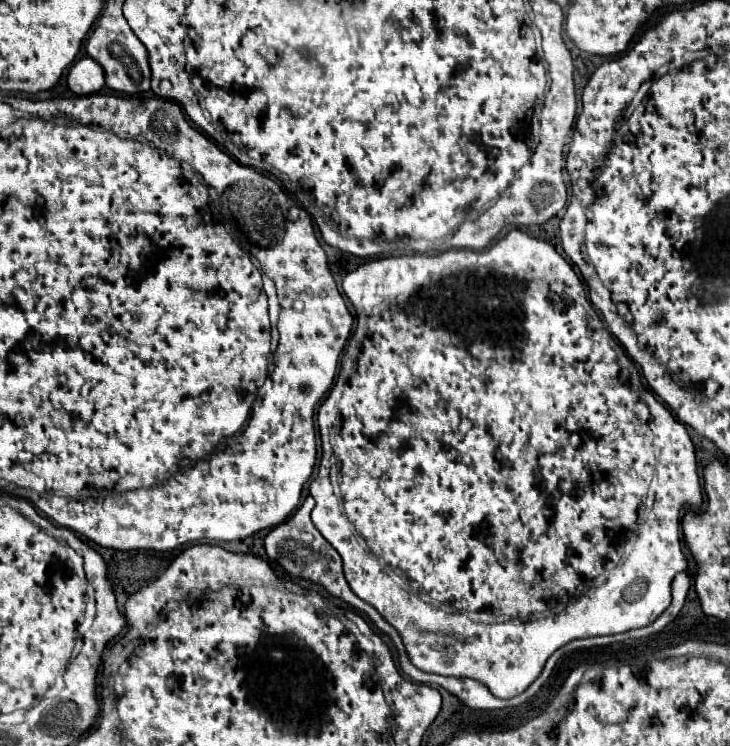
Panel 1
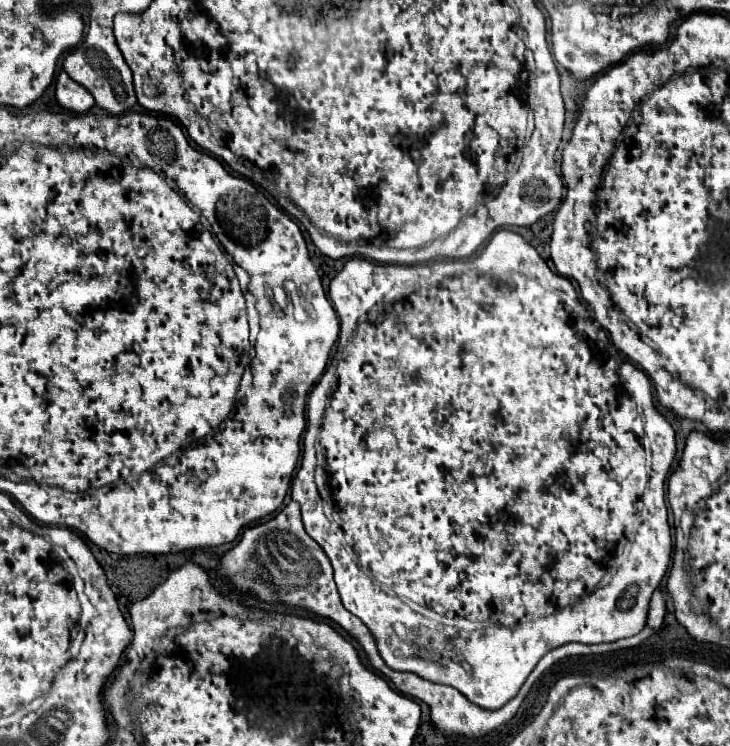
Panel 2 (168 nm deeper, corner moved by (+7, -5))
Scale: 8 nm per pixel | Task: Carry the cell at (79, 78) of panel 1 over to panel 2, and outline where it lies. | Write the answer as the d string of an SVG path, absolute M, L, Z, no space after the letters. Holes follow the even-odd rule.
M64 71L56 79L56 99L62 107L74 113L86 113L94 107L94 99L88 95L88 89L80 87L80 83L70 79L70 75Z

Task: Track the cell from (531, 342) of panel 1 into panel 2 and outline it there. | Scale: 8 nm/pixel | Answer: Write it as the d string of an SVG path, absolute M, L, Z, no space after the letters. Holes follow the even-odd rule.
M500 229L482 253L472 259L400 265L351 257L332 279L328 295L340 317L340 339L324 377L308 397L304 455L302 467L292 481L292 499L300 503L306 533L324 549L334 567L334 579L344 607L372 631L386 665L450 685L462 691L472 703L494 711L514 699L536 663L550 649L566 643L612 643L640 633L648 621L650 597L670 563L672 535L664 493L668 473L676 459L676 439L672 425L654 409L650 379L630 365L612 341L608 341L606 333L592 323L574 285L554 273L522 235ZM528 611L540 619L518 623ZM428 619L436 621L436 631L452 631L456 627L468 633L468 651L460 657L436 655L440 645L428 639ZM398 623L404 625L404 635L394 631Z

